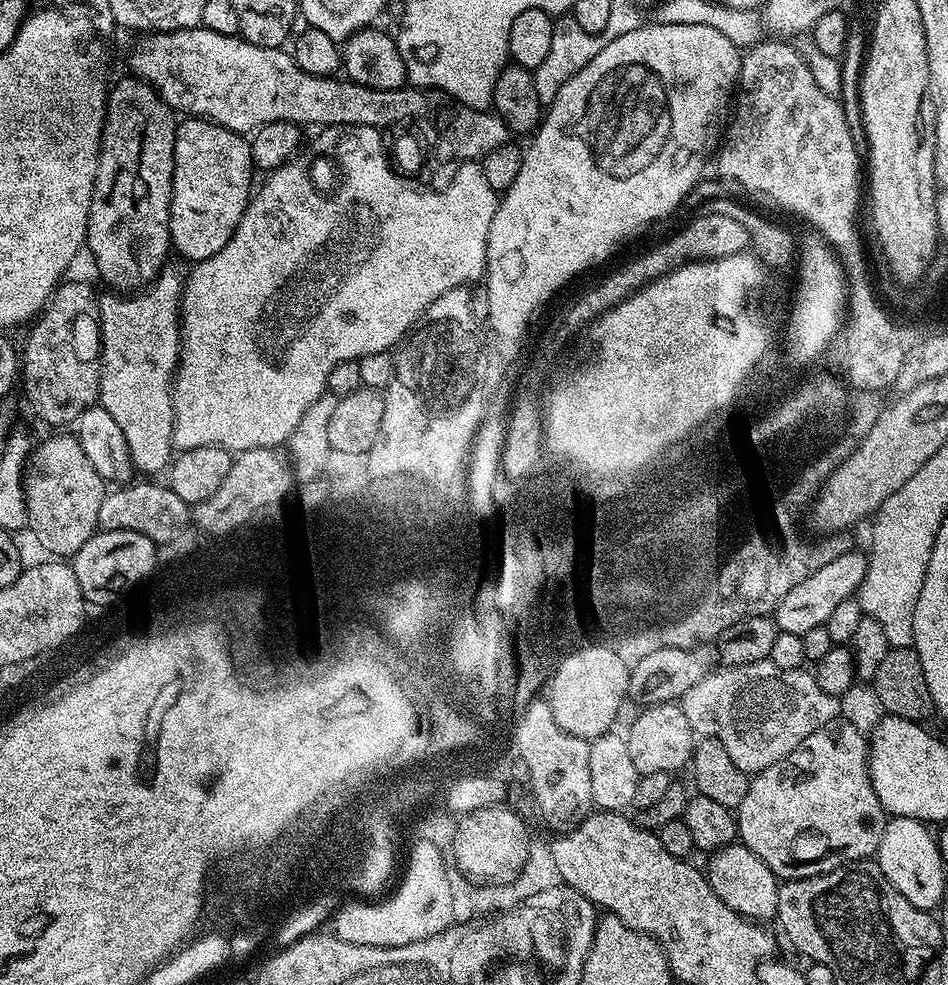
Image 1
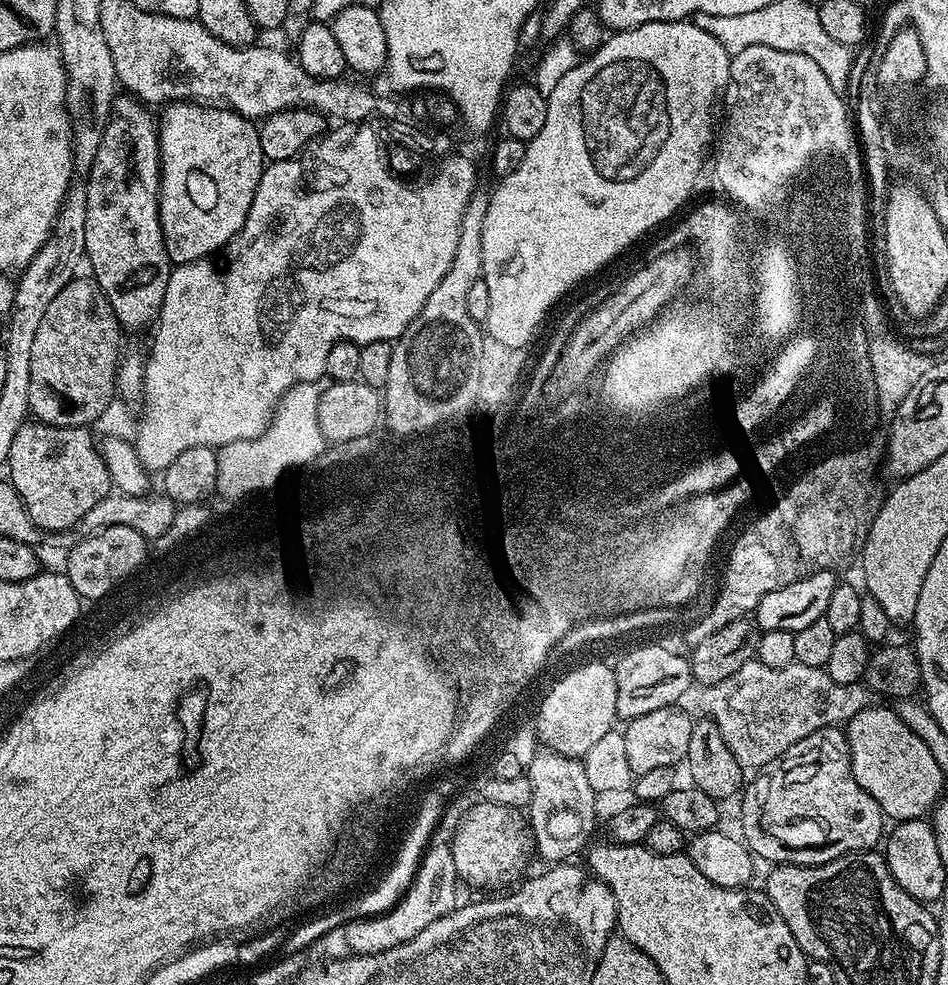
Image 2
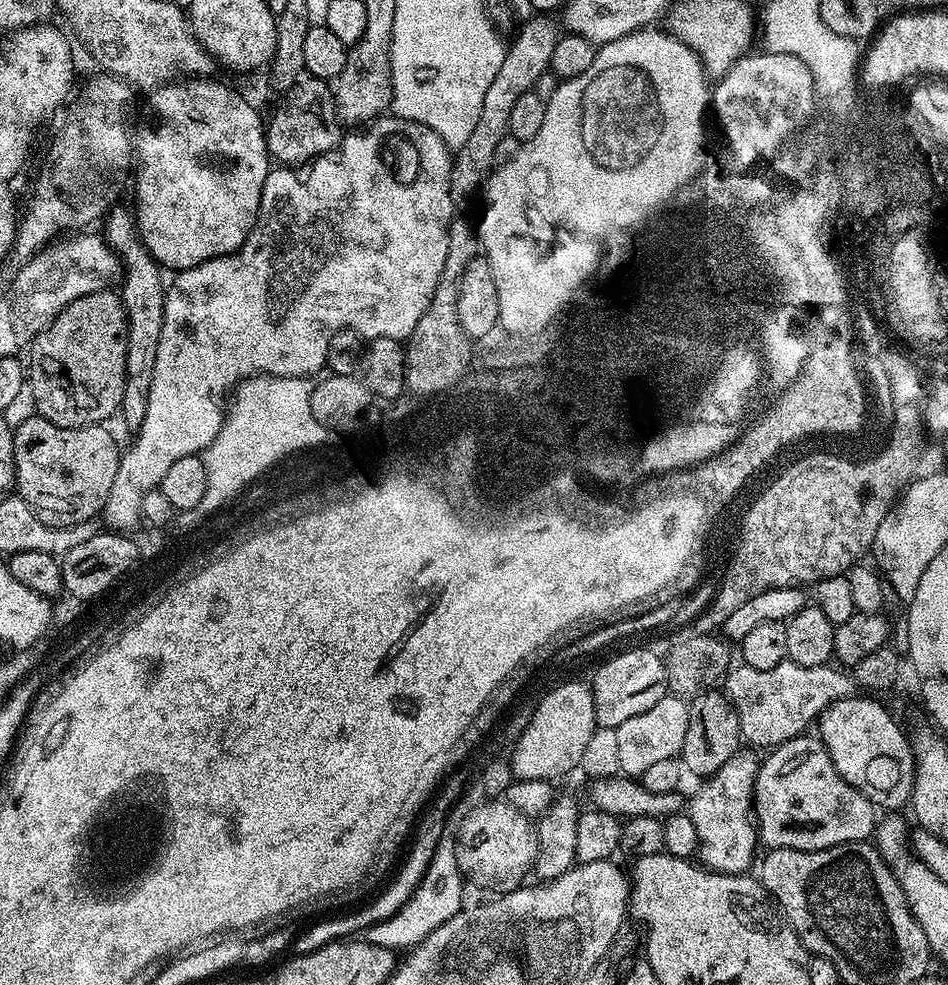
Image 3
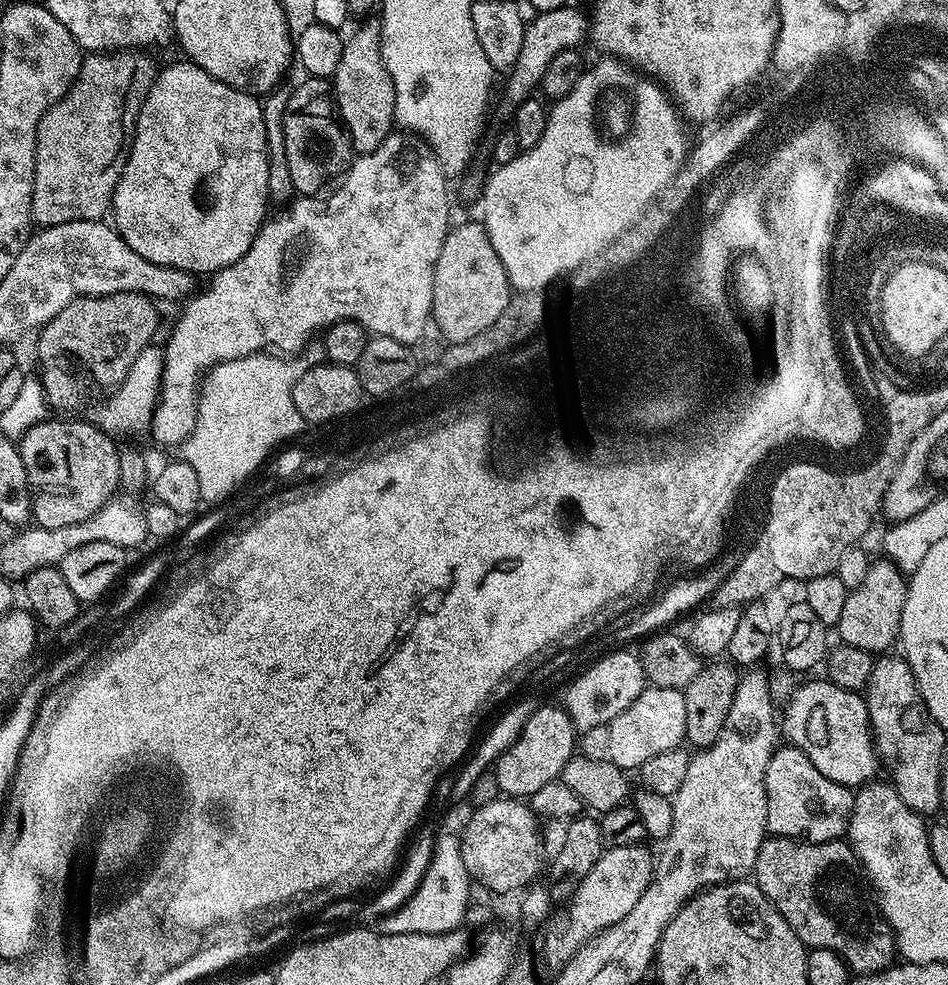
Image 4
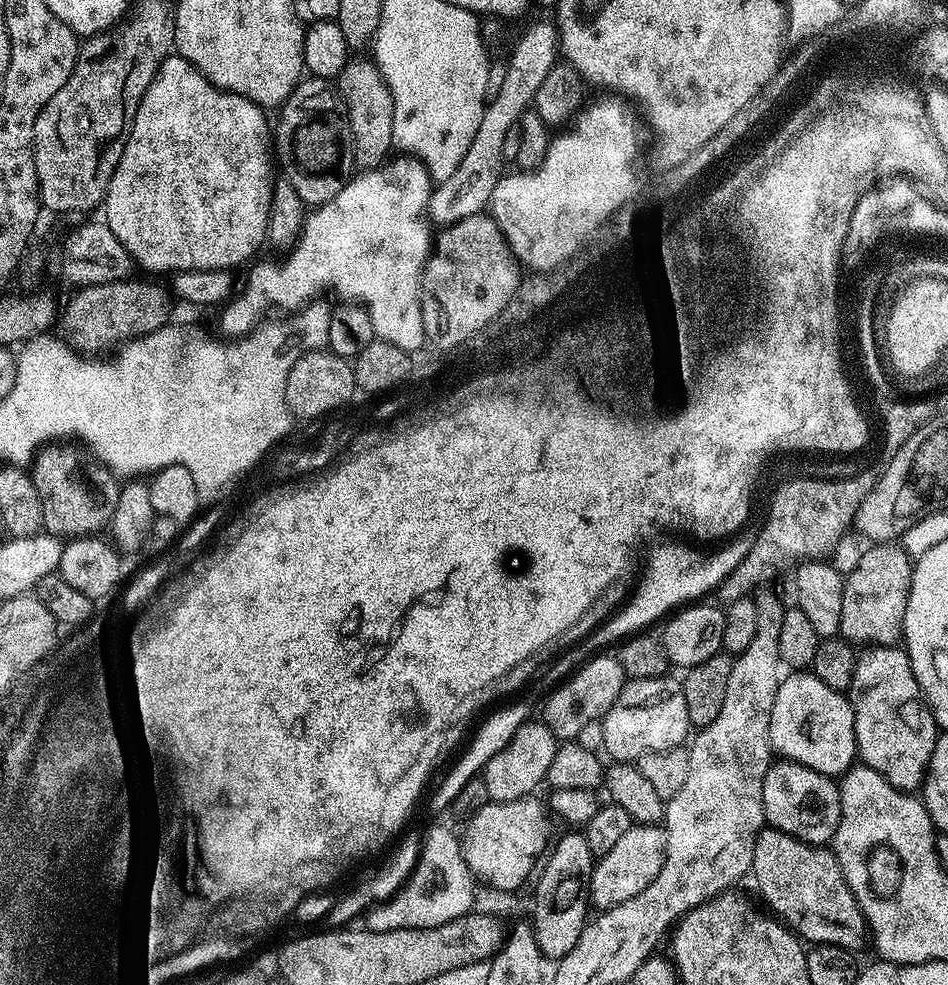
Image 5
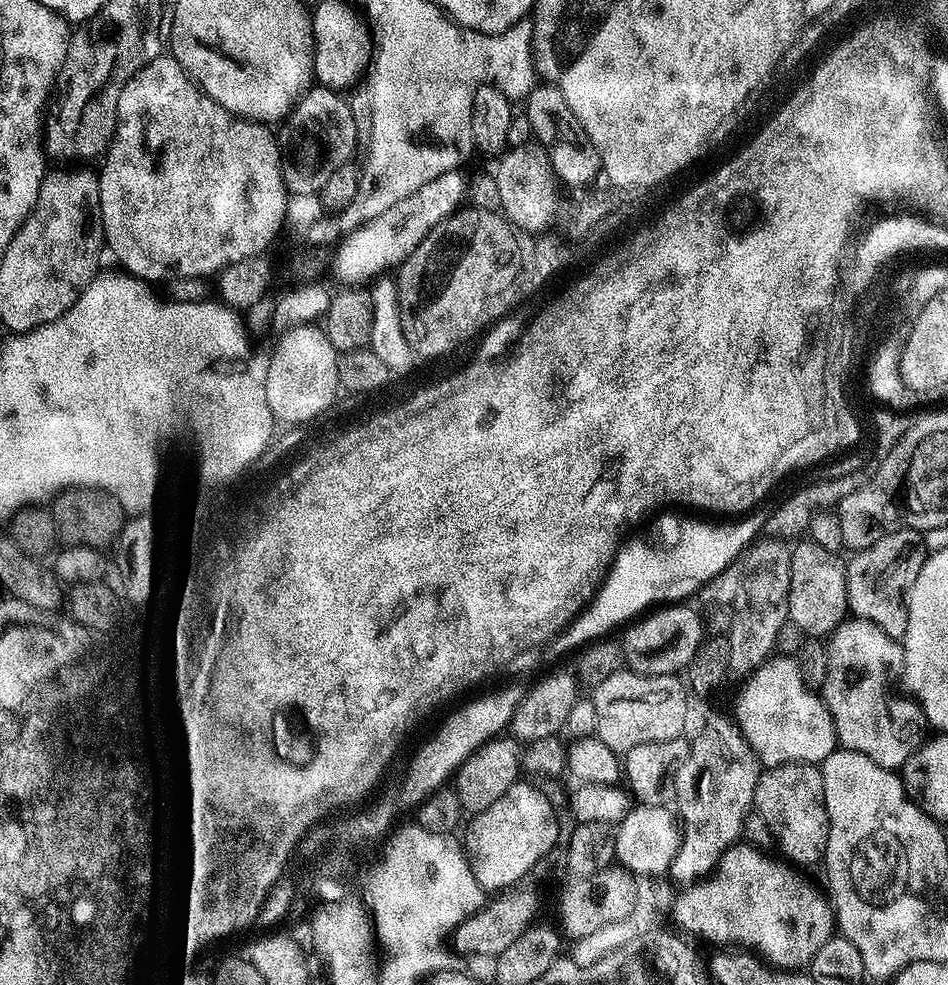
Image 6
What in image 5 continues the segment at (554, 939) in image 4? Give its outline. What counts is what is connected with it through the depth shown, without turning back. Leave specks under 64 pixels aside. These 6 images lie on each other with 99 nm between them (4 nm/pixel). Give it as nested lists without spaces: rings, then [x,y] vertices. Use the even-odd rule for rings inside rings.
[[[633,823],[632,828],[626,830],[626,834],[622,834],[620,841],[614,845],[614,850],[595,861],[590,885],[591,903],[595,907],[597,904],[597,909],[607,910],[646,890],[646,886],[650,886],[650,882],[654,882],[662,870],[667,846],[668,833],[660,824]]]

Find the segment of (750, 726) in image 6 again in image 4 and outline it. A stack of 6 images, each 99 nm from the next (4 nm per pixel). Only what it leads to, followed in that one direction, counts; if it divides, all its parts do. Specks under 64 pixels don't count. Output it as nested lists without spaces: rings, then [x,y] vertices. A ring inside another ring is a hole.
[[[827,678],[812,680],[804,684],[788,700],[788,705],[782,708],[782,736],[791,747],[802,750],[814,767],[826,774],[830,782],[845,784],[847,788],[856,790],[877,779],[876,771],[881,771],[882,761],[876,754],[876,745],[872,742],[872,727],[868,717],[868,707],[863,695],[858,692],[847,692]]]

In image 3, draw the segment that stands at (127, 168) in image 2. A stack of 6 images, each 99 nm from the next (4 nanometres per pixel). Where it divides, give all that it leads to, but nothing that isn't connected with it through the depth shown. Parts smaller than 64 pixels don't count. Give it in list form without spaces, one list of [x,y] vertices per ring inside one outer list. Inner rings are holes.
[[[113,207],[103,221],[102,235],[110,247],[120,257],[122,279],[119,281],[118,295],[124,304],[124,313],[128,319],[128,337],[126,338],[126,378],[124,393],[118,409],[119,415],[132,430],[140,427],[146,414],[146,402],[150,394],[150,382],[154,378],[154,358],[158,350],[158,338],[162,334],[164,317],[164,294],[166,280],[163,280],[162,269],[156,259],[146,250],[140,240],[140,231],[136,228],[136,218],[131,211]]]

